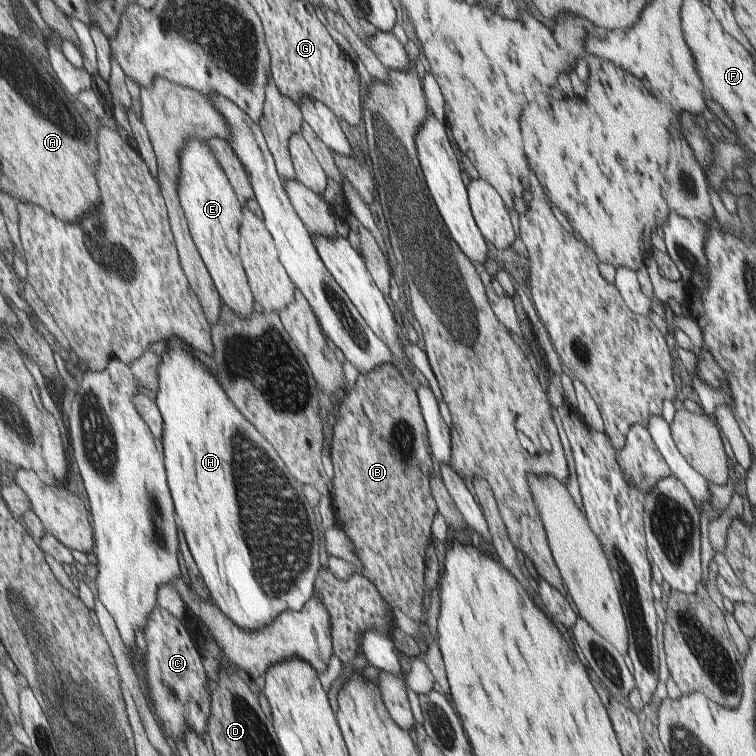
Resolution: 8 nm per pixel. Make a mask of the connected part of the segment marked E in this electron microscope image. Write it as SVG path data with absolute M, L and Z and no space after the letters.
M191 138L181 152L179 198L195 244L217 285L222 302L243 320L253 312L253 294L247 284L241 256L241 227L245 205L208 142Z

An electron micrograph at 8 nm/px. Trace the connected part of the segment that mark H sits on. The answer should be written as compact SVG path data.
M177 338L167 342L167 344L169 345L169 352L163 356L163 362L159 366L160 387L156 394L156 403L164 418L163 450L165 466L167 468L170 490L173 492L177 524L181 528L182 540L183 543L190 547L201 570L201 576L203 576L205 584L209 586L213 602L237 626L249 631L259 630L263 626L268 625L281 612L285 612L285 610L299 612L303 608L303 604L313 596L315 580L321 569L318 560L320 524L316 521L313 509L307 503L307 499L299 496L299 492L303 492L303 486L289 474L273 446L257 432L257 429L251 422L245 420L244 412L231 400L227 390L225 390L225 386L217 378L217 374L213 374L209 368L187 351L187 347L193 349L187 342Z

